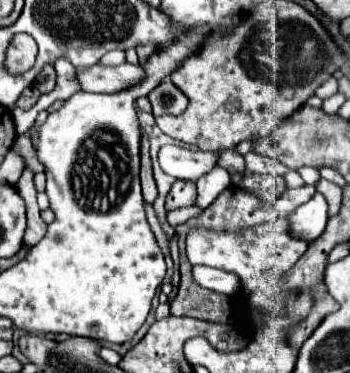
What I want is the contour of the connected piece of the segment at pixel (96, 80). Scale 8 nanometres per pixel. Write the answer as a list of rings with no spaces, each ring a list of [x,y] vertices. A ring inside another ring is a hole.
[[[95,64],[87,70],[77,70],[77,80],[85,92],[103,92],[103,94],[117,94],[131,86],[137,86],[145,78],[145,70],[133,64],[121,66],[101,66]]]

